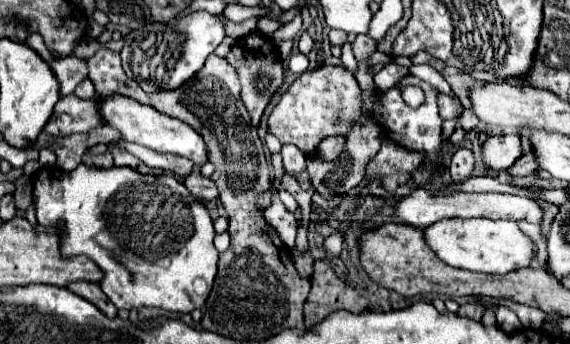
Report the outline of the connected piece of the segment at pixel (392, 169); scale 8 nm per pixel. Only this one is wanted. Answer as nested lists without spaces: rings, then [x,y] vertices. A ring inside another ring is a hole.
[[[384,138],[378,156],[368,164],[366,178],[378,176],[384,188],[394,194],[400,184],[404,184],[410,174],[424,162],[422,152],[412,152],[396,144],[392,138]]]

